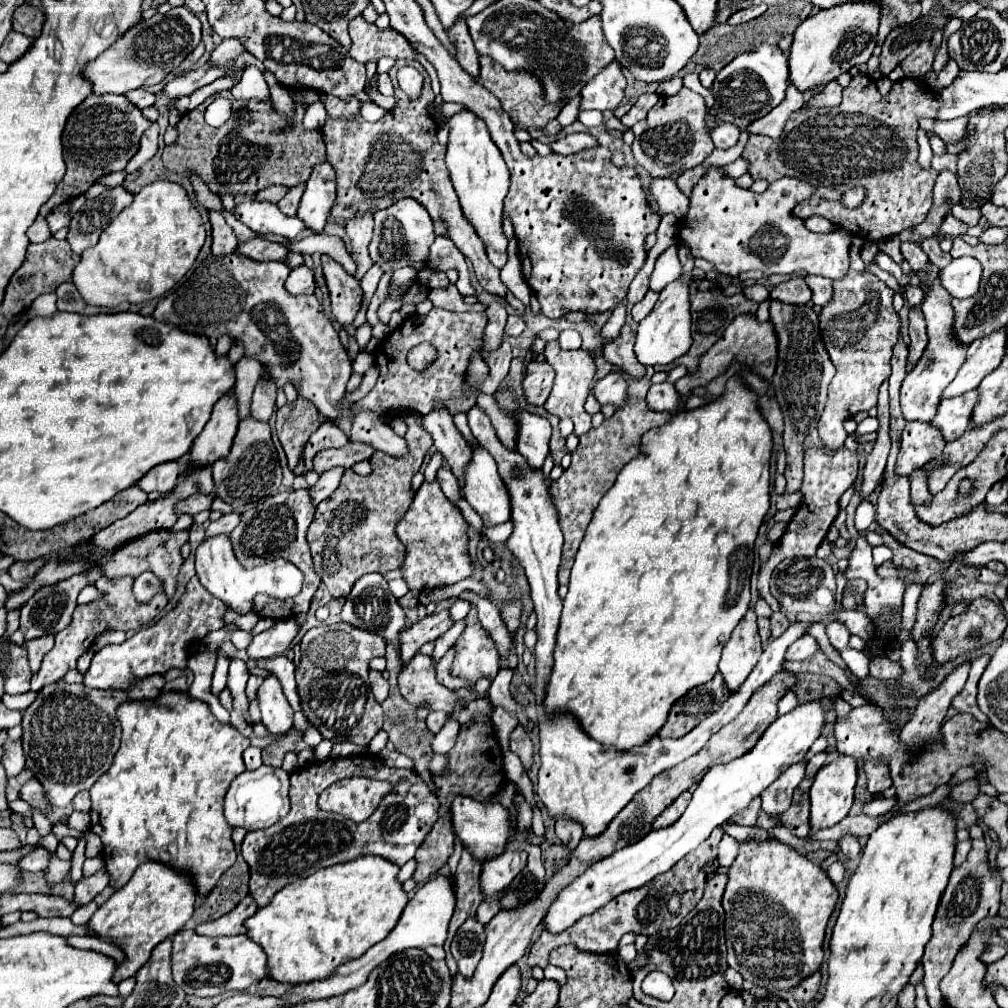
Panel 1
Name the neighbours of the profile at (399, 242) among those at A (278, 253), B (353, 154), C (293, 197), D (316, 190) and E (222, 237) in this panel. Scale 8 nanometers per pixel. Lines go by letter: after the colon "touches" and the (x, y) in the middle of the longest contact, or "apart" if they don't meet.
A: apart
B: touches (408, 197)
C: apart
D: apart
E: apart

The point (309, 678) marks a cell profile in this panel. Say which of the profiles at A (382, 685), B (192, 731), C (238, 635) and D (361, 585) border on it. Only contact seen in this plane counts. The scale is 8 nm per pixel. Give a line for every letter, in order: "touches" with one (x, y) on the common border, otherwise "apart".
A: touches (370, 688)
B: apart
C: apart
D: touches (366, 631)

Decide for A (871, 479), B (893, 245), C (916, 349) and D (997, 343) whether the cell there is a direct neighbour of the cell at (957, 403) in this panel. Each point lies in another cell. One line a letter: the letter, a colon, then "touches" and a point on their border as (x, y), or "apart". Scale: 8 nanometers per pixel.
A: apart
B: apart
C: apart
D: touches (960, 394)

